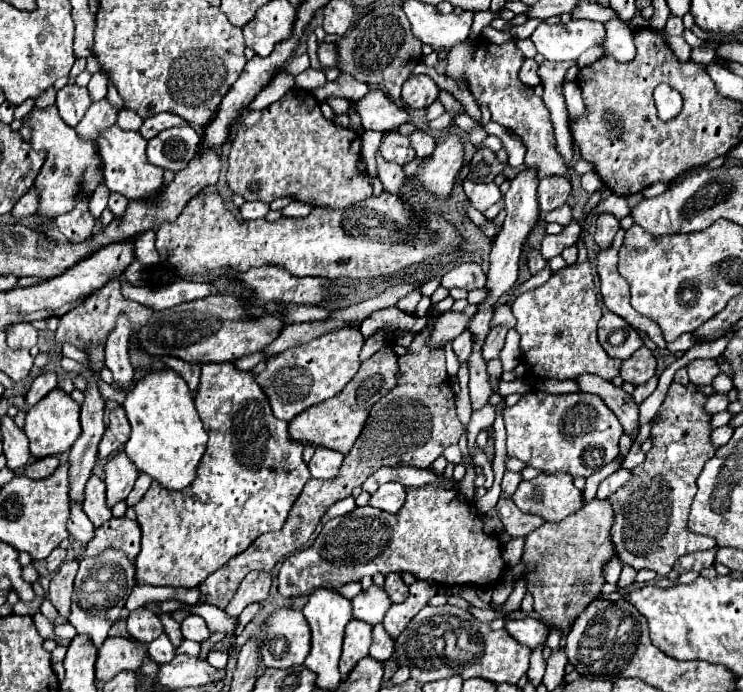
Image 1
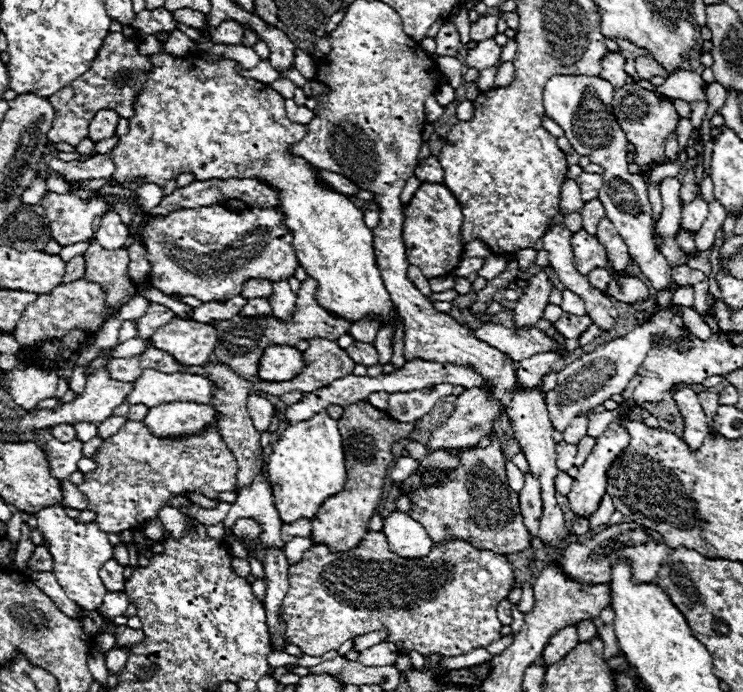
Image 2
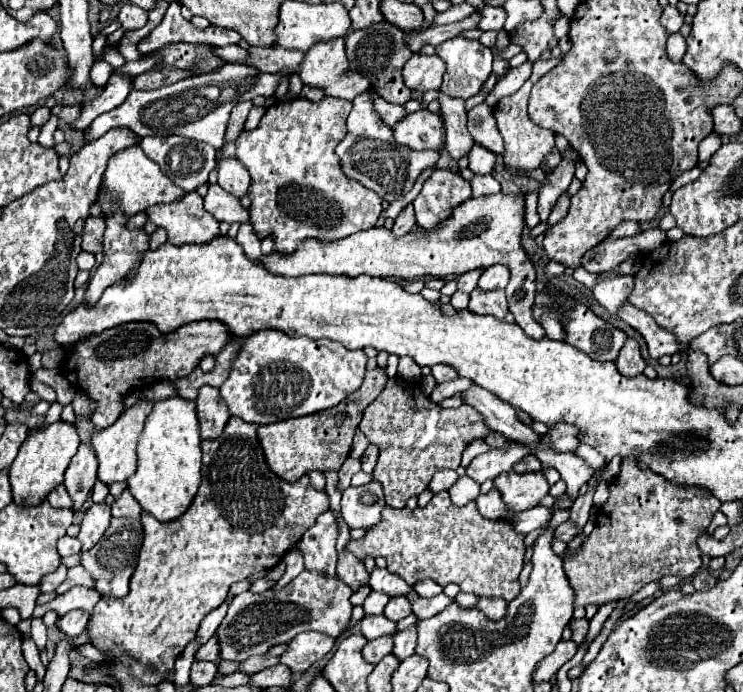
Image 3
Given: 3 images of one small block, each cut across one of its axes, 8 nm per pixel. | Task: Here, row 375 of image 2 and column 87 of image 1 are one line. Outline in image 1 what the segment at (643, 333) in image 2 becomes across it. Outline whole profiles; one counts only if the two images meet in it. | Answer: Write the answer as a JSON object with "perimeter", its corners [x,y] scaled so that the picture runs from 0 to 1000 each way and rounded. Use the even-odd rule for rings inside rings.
{"perimeter":[[[143,795],[132,806],[113,806],[102,829],[100,858],[97,858],[97,887],[92,899],[102,908],[105,916],[118,916],[127,934],[135,939],[137,928],[143,928],[145,922],[151,902],[159,896],[164,879],[170,876],[170,867],[180,844],[183,844],[180,815],[172,812],[170,801],[159,795]]]}

